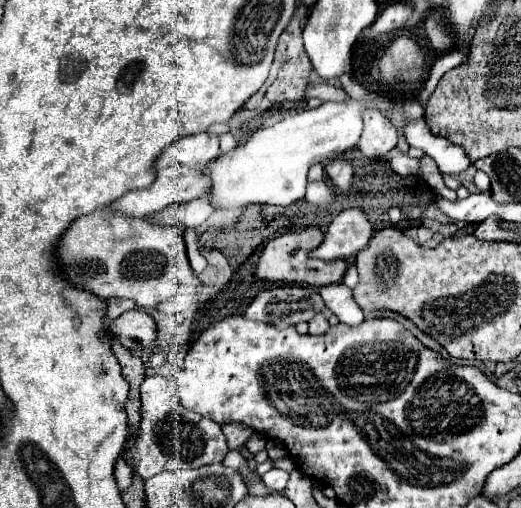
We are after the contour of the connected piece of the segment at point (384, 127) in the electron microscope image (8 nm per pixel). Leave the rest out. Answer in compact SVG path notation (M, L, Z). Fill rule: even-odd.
M366 111L364 113L364 131L358 141L358 149L374 159L382 153L388 153L390 149L396 147L398 141L398 131L396 127L378 111Z

